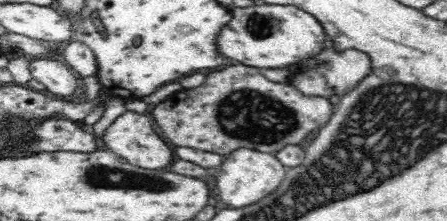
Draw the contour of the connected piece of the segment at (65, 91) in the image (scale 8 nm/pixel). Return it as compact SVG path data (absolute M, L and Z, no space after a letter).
M30 59L28 68L37 81L58 97L71 97L77 91L77 76L64 61L54 59Z

